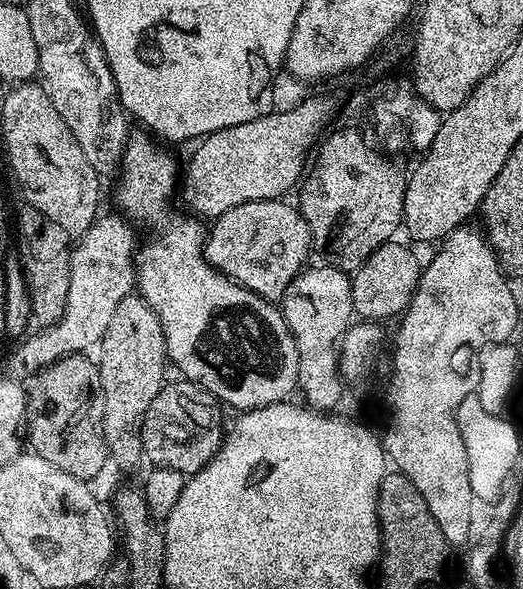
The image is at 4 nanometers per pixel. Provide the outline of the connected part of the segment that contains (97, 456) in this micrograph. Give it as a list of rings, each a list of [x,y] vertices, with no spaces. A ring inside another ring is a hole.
[[[79,353],[65,355],[27,380],[26,437],[31,452],[77,479],[94,480],[109,464],[104,441],[104,399],[97,362]]]

